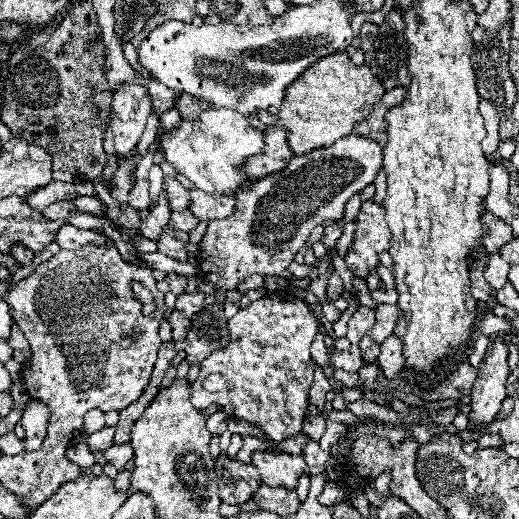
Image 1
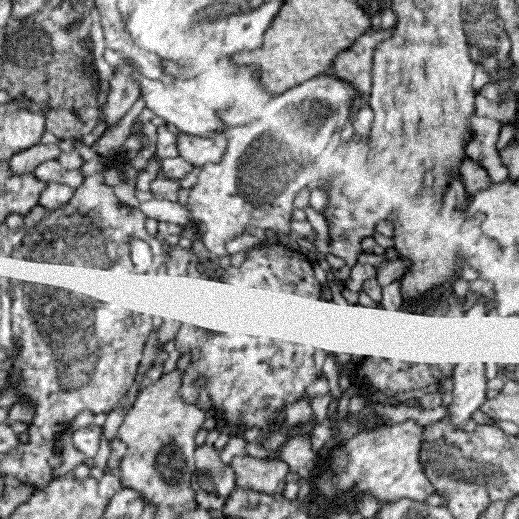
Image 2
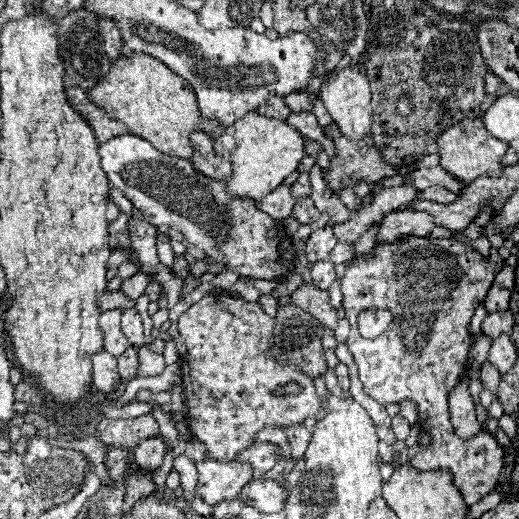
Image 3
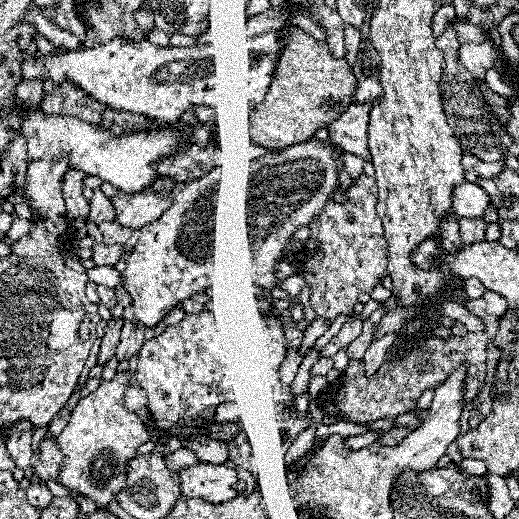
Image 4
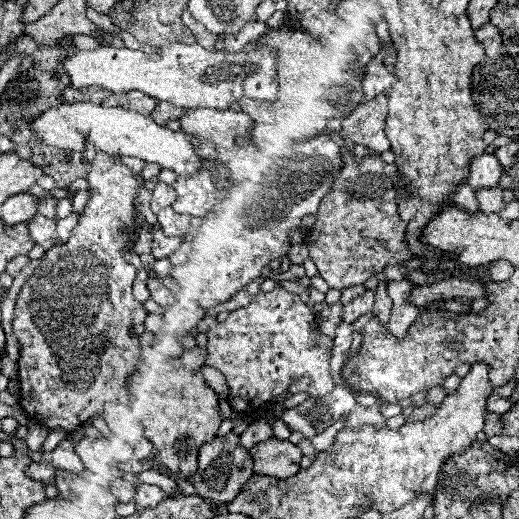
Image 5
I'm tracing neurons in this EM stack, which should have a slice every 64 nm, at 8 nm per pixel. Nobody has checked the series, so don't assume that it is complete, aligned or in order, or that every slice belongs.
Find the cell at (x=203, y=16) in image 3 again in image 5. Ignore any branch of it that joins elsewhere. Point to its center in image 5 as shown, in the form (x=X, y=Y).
(x=226, y=0)

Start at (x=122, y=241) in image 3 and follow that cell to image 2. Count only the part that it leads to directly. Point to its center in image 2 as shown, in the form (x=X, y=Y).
(x=357, y=203)

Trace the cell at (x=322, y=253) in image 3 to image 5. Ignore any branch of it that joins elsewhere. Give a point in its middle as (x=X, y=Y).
(x=162, y=246)

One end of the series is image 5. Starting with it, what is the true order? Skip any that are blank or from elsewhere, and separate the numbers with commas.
5, 4, 2, 1, 3

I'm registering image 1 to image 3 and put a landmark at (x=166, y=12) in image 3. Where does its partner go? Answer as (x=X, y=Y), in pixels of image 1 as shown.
(x=311, y=17)

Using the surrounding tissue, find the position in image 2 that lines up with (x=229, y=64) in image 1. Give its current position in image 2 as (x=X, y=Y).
(x=214, y=21)

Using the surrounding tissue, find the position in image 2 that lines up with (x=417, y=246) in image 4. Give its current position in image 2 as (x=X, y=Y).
(x=408, y=192)

